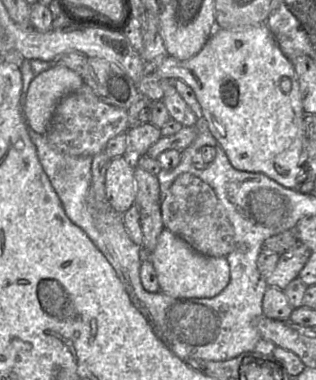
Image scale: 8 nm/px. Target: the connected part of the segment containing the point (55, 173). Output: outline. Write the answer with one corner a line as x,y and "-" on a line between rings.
27,125
27,130
36,147
42,168
57,193
68,218
88,235
106,257
119,279
121,277
130,278
132,283
141,280
140,246
136,245
130,238
122,215
118,214
113,208
106,212
97,212
89,205
88,195
91,186
93,156
73,156
60,152
51,145
46,135
35,132
29,125

